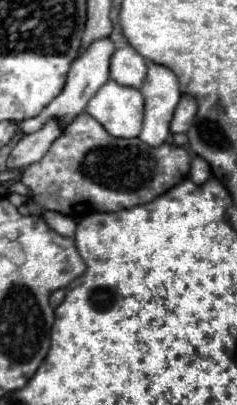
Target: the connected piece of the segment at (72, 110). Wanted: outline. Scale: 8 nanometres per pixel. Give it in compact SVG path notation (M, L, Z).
M103 38L103 40L93 42L93 44L83 52L83 56L79 56L77 60L73 60L63 92L61 92L55 100L51 100L51 104L47 104L47 106L41 110L41 114L37 114L35 118L21 120L21 122L17 124L17 126L19 126L19 132L21 132L21 134L37 132L37 130L43 128L43 124L47 124L47 120L51 120L51 118L57 118L57 122L61 124L61 128L65 128L67 124L71 124L71 120L75 120L75 116L79 116L81 112L85 112L87 100L91 100L91 96L95 96L95 92L109 80L109 60L111 60L113 52L115 52L115 46L111 44L109 38Z

